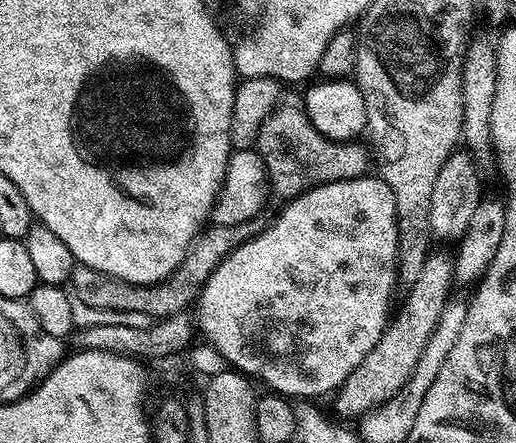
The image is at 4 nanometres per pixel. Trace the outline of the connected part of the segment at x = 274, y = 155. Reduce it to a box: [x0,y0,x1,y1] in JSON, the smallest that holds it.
[254,103,369,174]

